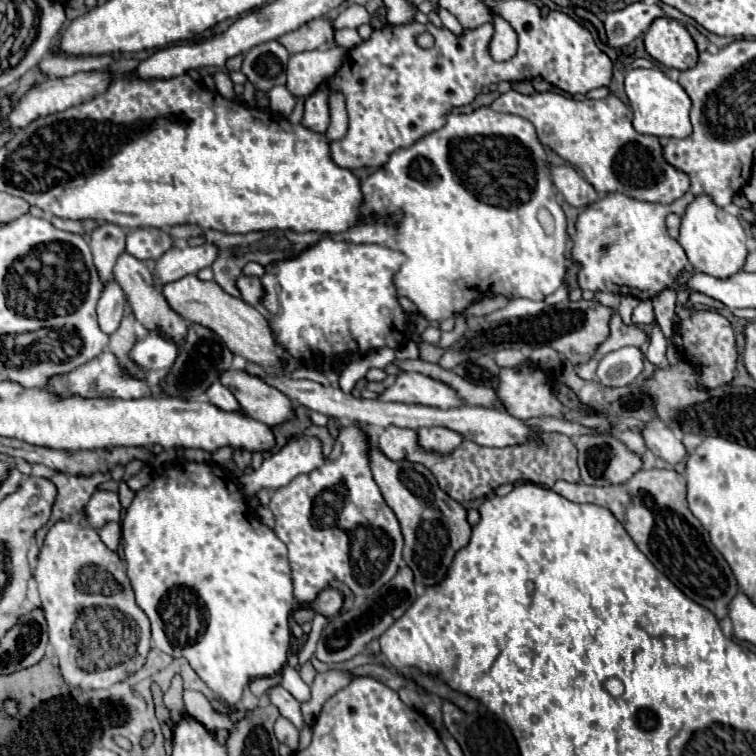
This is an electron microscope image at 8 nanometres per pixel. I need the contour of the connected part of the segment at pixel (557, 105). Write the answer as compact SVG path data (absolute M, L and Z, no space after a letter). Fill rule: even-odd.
M510 90L500 94L490 108L494 112L508 112L530 120L540 144L578 168L598 194L622 192L628 198L670 204L690 188L688 174L666 162L660 138L638 134L632 128L630 106L614 94L604 100L578 102L556 92L520 94Z

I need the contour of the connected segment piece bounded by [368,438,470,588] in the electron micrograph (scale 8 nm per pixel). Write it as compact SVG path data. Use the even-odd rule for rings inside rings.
M368 438L368 462L372 476L388 502L394 510L402 534L404 534L404 562L412 568L414 580L418 588L426 588L430 584L440 582L444 578L454 554L468 544L470 538L470 524L466 522L466 510L460 502L450 498L436 482L434 474L422 466L408 460L390 460L386 458L380 448Z

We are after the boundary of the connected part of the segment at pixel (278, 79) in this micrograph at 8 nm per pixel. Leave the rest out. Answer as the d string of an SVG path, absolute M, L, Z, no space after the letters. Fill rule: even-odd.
M278 40L258 44L244 54L242 74L246 74L256 90L268 92L278 84L286 84L288 58L288 50Z

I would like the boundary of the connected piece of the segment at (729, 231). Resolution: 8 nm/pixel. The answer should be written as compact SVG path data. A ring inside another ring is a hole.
M700 194L700 198L696 198L684 212L682 216L682 226L680 226L680 238L678 238L680 246L684 248L690 266L696 272L714 276L714 278L730 278L732 274L740 272L746 256L748 256L748 248L746 248L746 232L740 226L740 220L728 212L724 212L722 208L718 208L712 198L708 198L706 194Z

